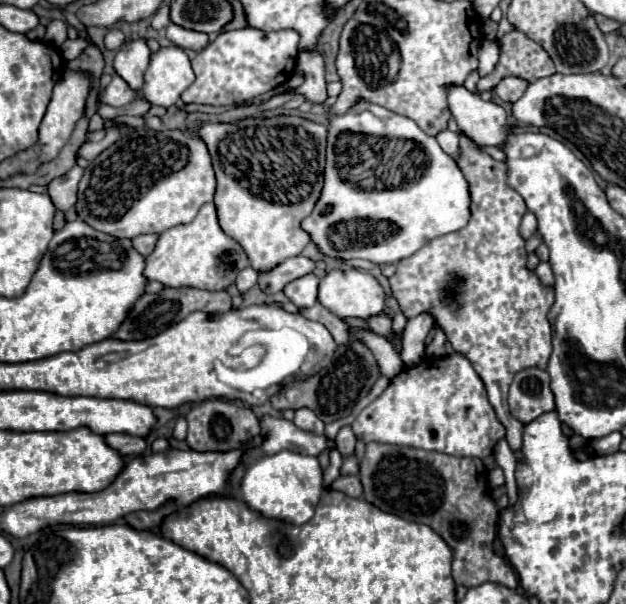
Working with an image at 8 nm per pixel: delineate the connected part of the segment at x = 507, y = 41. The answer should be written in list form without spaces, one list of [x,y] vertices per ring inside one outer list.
[[[513,29],[501,37],[499,61],[489,75],[479,79],[477,91],[493,91],[493,87],[505,77],[521,77],[533,83],[541,77],[553,75],[555,71],[557,69],[547,51],[525,33]]]

